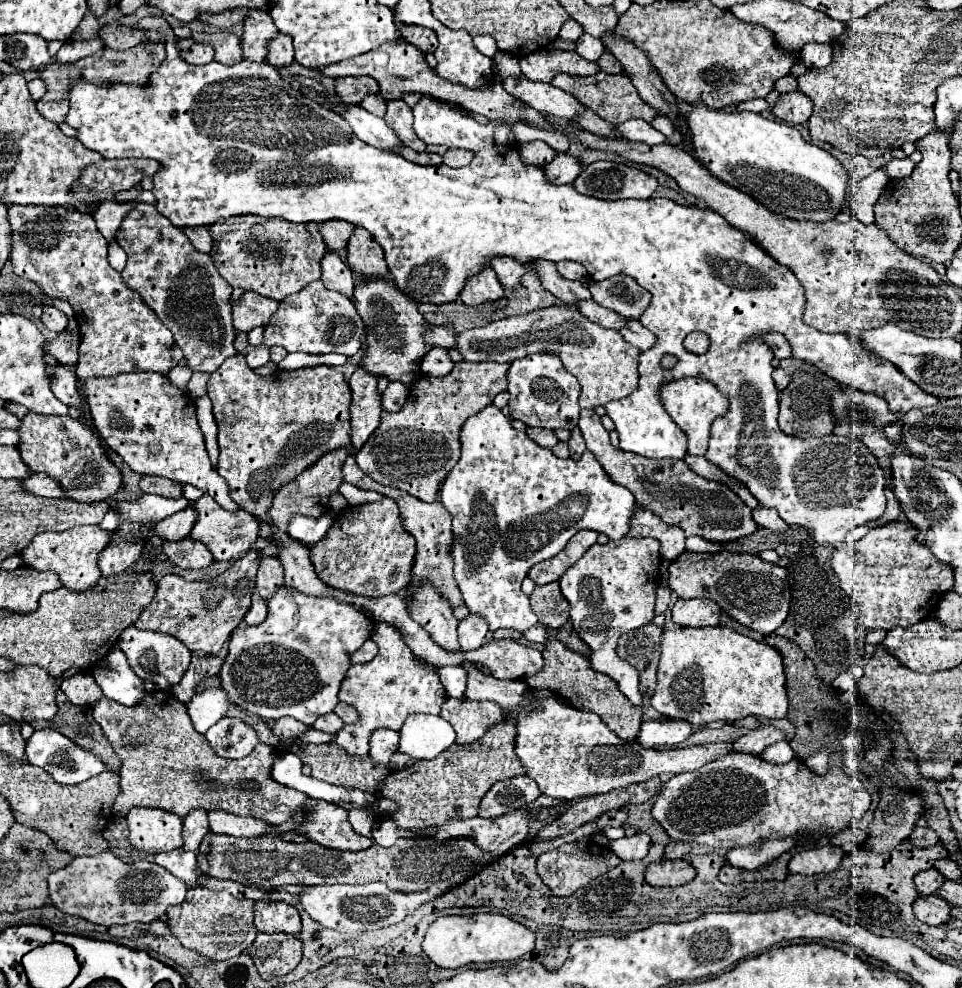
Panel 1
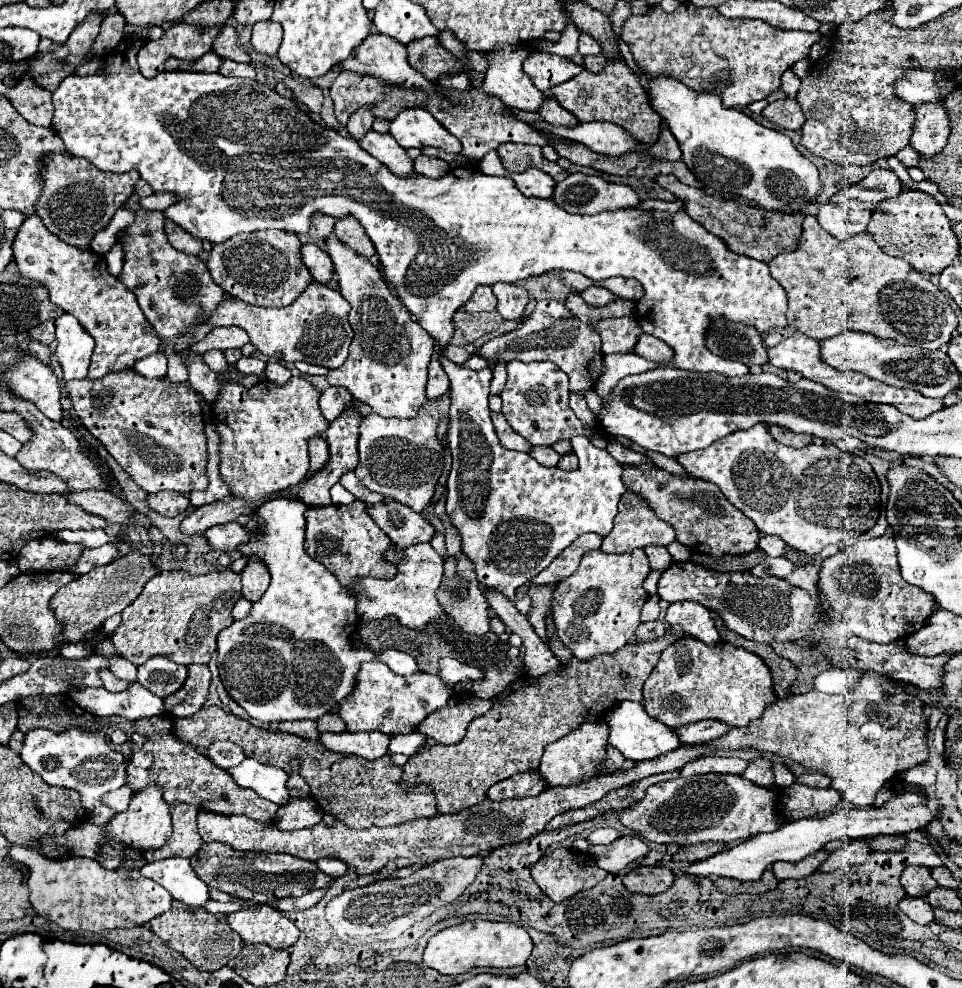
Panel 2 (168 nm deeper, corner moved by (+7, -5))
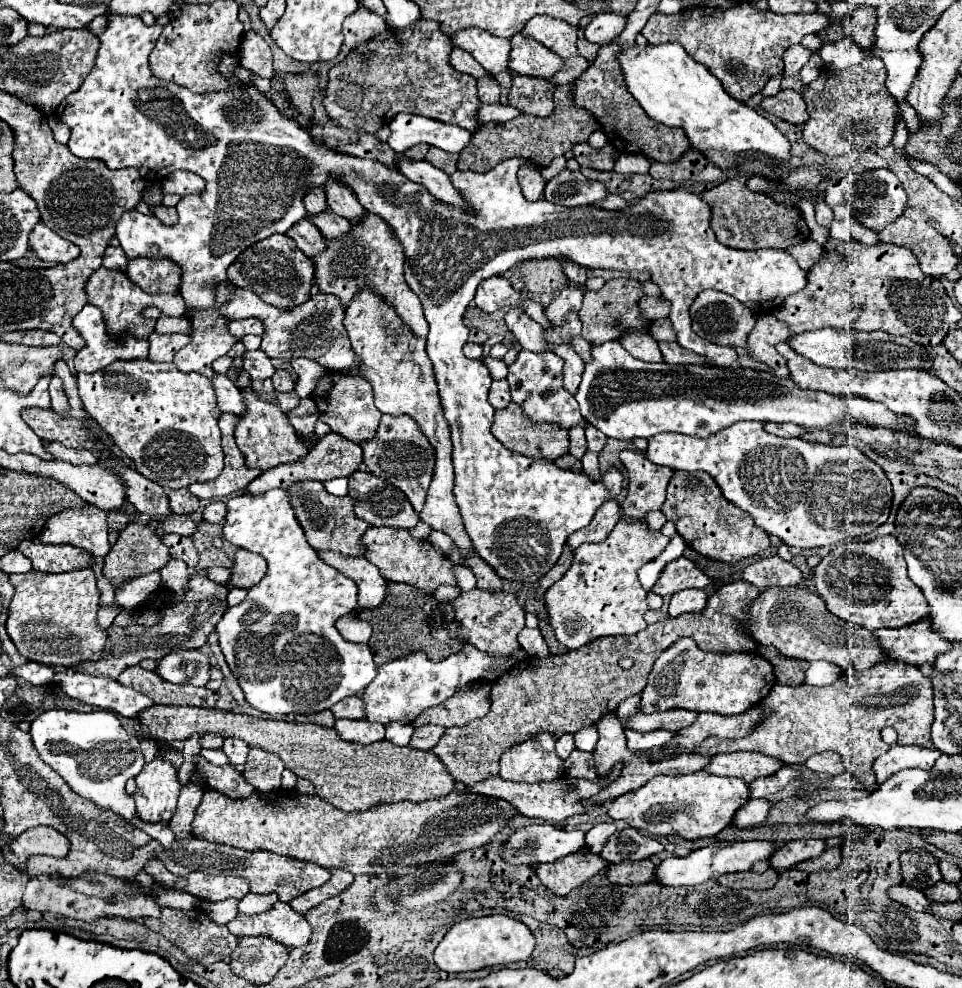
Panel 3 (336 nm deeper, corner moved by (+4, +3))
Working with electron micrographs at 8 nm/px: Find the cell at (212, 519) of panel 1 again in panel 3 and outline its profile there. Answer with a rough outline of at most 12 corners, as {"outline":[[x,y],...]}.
{"outline":[[210,502],[204,508],[206,522],[222,522],[226,518],[224,502]]}

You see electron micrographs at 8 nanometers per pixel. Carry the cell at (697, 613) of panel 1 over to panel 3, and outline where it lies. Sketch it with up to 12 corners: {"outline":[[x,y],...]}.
{"outline":[[682,590],[672,596],[668,614],[702,612],[708,594]]}

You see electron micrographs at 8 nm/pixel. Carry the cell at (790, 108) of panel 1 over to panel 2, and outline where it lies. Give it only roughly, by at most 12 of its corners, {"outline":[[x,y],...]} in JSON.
{"outline":[[797,100],[771,102],[763,116],[785,130],[799,130],[805,116]]}

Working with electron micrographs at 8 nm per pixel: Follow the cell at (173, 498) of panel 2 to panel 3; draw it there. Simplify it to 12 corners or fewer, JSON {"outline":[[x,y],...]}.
{"outline":[[188,488],[170,490],[170,508],[178,514],[192,514],[200,500]]}

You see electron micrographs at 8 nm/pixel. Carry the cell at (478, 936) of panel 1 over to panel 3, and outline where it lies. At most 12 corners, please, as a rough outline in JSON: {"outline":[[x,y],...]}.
{"outline":[[492,914],[454,924],[436,946],[444,972],[528,960],[524,922]]}

